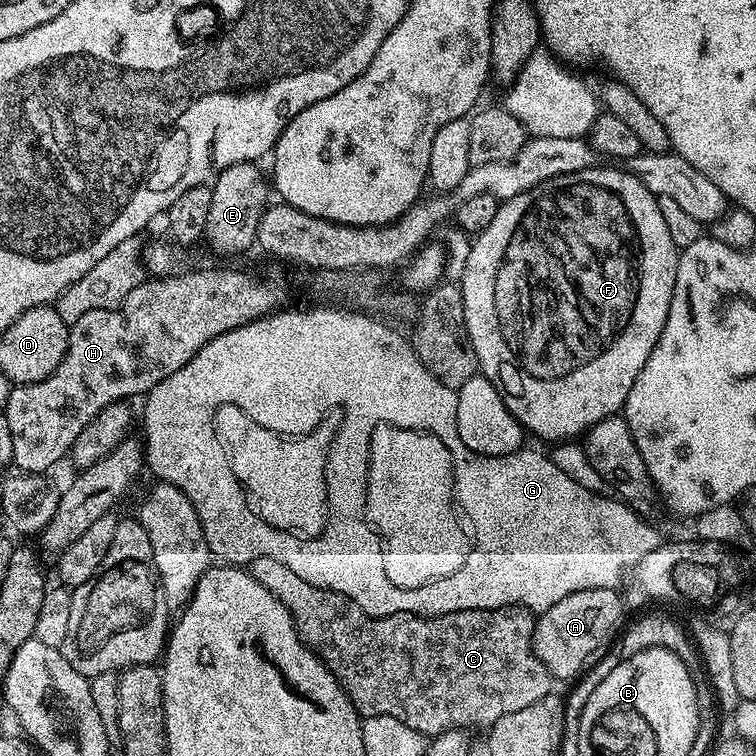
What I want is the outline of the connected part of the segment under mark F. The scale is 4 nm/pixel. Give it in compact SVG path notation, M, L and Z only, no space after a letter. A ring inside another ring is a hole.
M593 166L574 174L550 178L503 201L498 214L494 214L494 222L490 222L486 230L475 233L473 240L476 241L473 242L472 249L464 260L464 269L458 277L464 307L464 325L476 355L479 375L487 378L496 387L498 394L502 394L506 410L514 414L525 433L532 435L533 432L540 440L572 442L587 434L595 424L602 422L602 418L617 415L630 394L630 386L634 386L634 378L638 378L642 366L646 366L646 358L650 358L670 314L680 258L674 242L670 242L666 222L662 219L662 210L658 210L656 195L646 190L644 183L623 167L600 167Z

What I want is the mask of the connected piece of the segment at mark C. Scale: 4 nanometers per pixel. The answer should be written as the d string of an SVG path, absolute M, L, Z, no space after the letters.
M258 558L250 565L250 571L255 580L262 582L262 586L266 586L266 590L270 590L270 594L274 594L274 598L278 598L282 602L282 606L286 606L286 610L290 610L290 614L294 618L296 633L319 656L320 661L334 674L334 678L338 678L338 682L346 690L350 702L361 717L390 715L398 718L398 722L406 722L406 726L418 730L425 738L433 738L442 735L444 731L487 729L494 722L498 722L498 718L506 718L506 714L514 714L517 710L523 710L525 706L531 706L532 703L538 702L538 698L546 698L553 691L552 676L546 670L546 666L542 666L540 659L532 652L532 635L536 625L536 616L529 608L523 606L488 607L486 610L458 610L454 614L442 614L441 616L415 616L409 612L399 612L393 616L368 616L350 598L346 598L334 590L310 586L310 582L298 578L298 574L294 574L294 570L290 570L288 566L282 566L282 562L278 562L274 558Z

